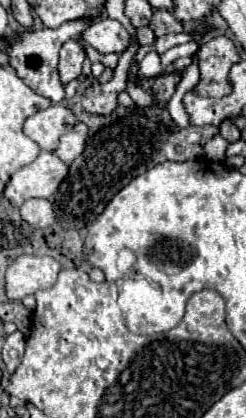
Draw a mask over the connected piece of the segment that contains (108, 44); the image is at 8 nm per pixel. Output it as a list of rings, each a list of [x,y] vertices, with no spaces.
[[[101,17],[95,21],[85,33],[83,39],[95,47],[99,53],[121,53],[129,45],[129,31],[119,23],[109,17]]]

